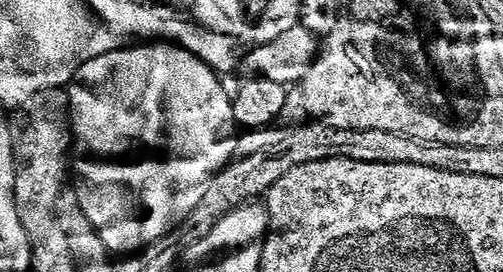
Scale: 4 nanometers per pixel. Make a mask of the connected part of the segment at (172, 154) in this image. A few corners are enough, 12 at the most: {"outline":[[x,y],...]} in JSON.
{"outline":[[180,45],[83,63],[79,207],[139,253],[234,160],[222,78]]}

